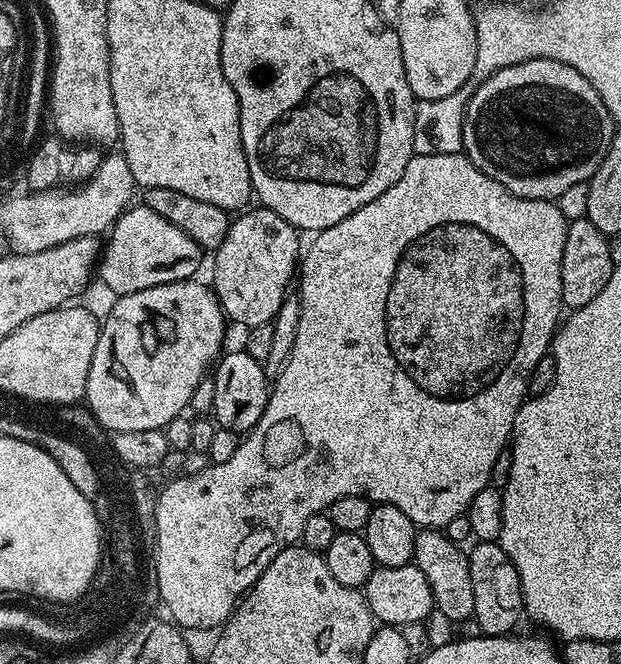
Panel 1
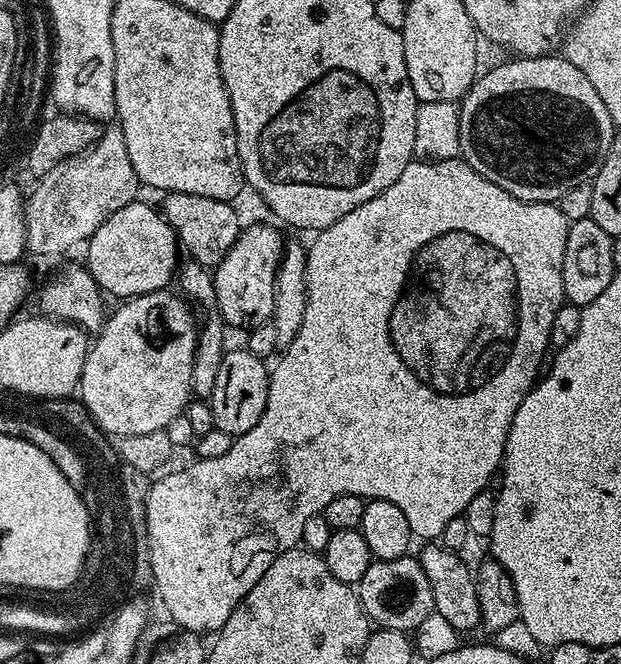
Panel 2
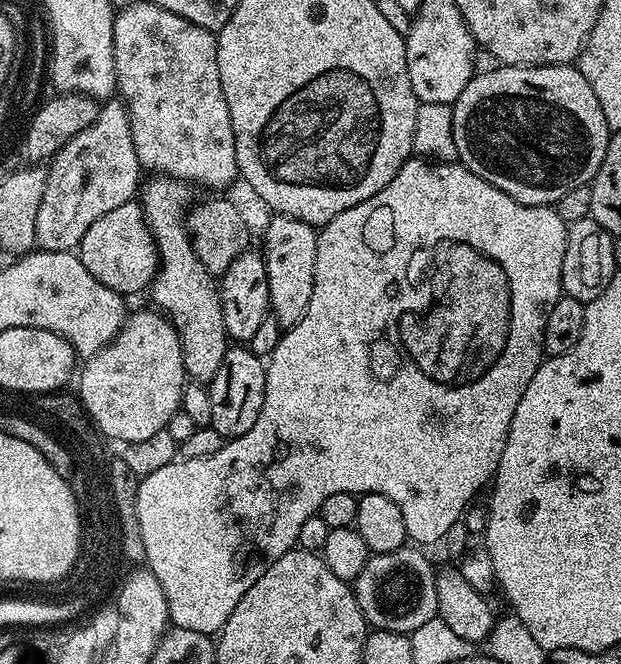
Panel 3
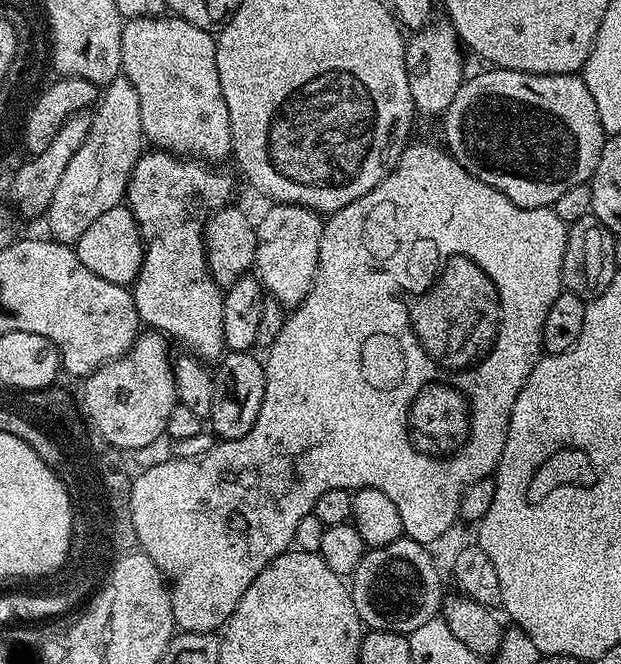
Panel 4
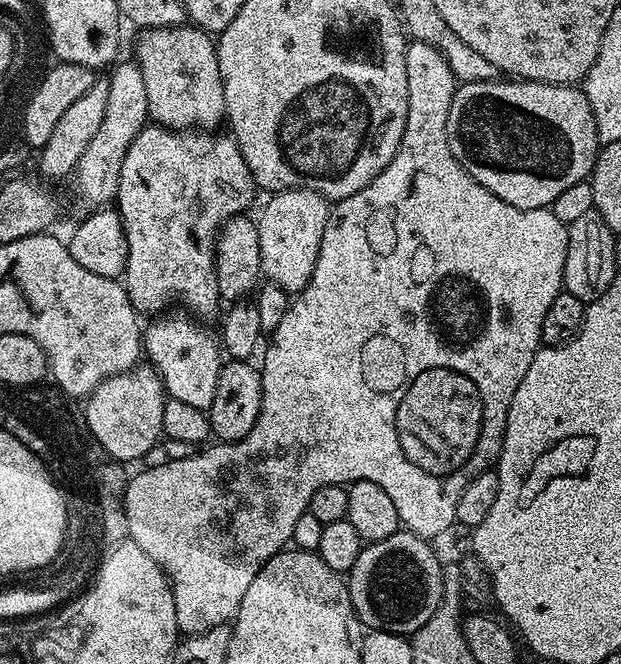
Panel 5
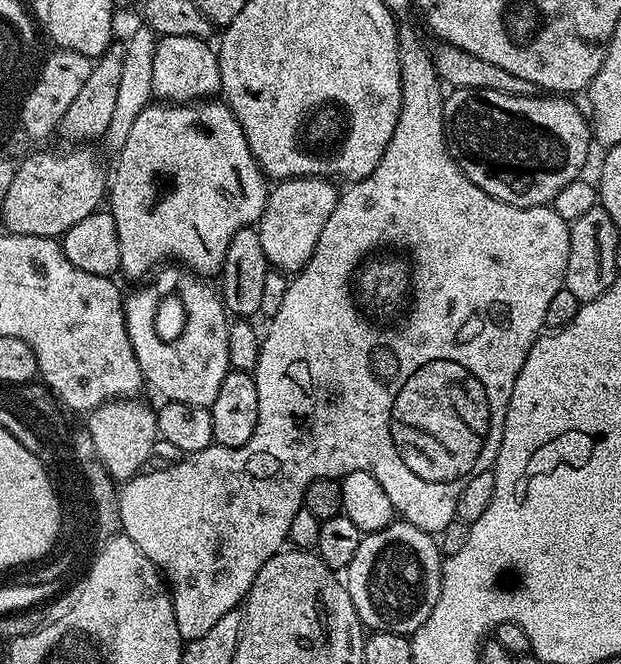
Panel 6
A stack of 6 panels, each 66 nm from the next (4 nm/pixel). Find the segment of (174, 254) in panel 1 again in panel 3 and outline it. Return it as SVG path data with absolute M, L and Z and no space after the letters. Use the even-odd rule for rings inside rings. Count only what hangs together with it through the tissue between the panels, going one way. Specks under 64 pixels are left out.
M135 199L122 202L114 210L102 214L90 230L82 238L78 255L82 266L102 282L102 286L110 286L110 290L120 293L125 298L131 298L135 292L140 292L151 285L160 266L160 255L156 253L156 239L144 221L144 210Z

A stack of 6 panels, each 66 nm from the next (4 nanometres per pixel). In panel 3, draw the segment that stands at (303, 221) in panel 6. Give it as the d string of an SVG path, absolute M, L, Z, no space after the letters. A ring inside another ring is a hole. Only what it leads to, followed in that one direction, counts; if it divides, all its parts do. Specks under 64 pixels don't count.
M279 214L271 218L273 220L264 228L262 247L268 283L268 306L271 316L280 323L281 329L287 330L304 317L306 306L310 306L310 294L314 294L314 258L318 254L318 232L313 225L298 218Z

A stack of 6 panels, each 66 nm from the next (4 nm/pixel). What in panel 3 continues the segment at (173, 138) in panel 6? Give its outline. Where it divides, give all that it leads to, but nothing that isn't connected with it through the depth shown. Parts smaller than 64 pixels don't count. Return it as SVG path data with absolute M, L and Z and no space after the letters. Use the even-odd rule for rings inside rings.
M163 174L148 179L139 189L138 203L144 210L144 221L156 239L156 253L160 255L160 266L150 285L152 300L156 303L153 305L167 316L180 335L187 379L207 386L211 384L218 366L222 366L222 358L230 347L230 337L222 318L217 277L211 276L206 266L198 262L198 254L194 254L194 246L188 236L186 213L193 203L193 189L185 181L173 180Z

